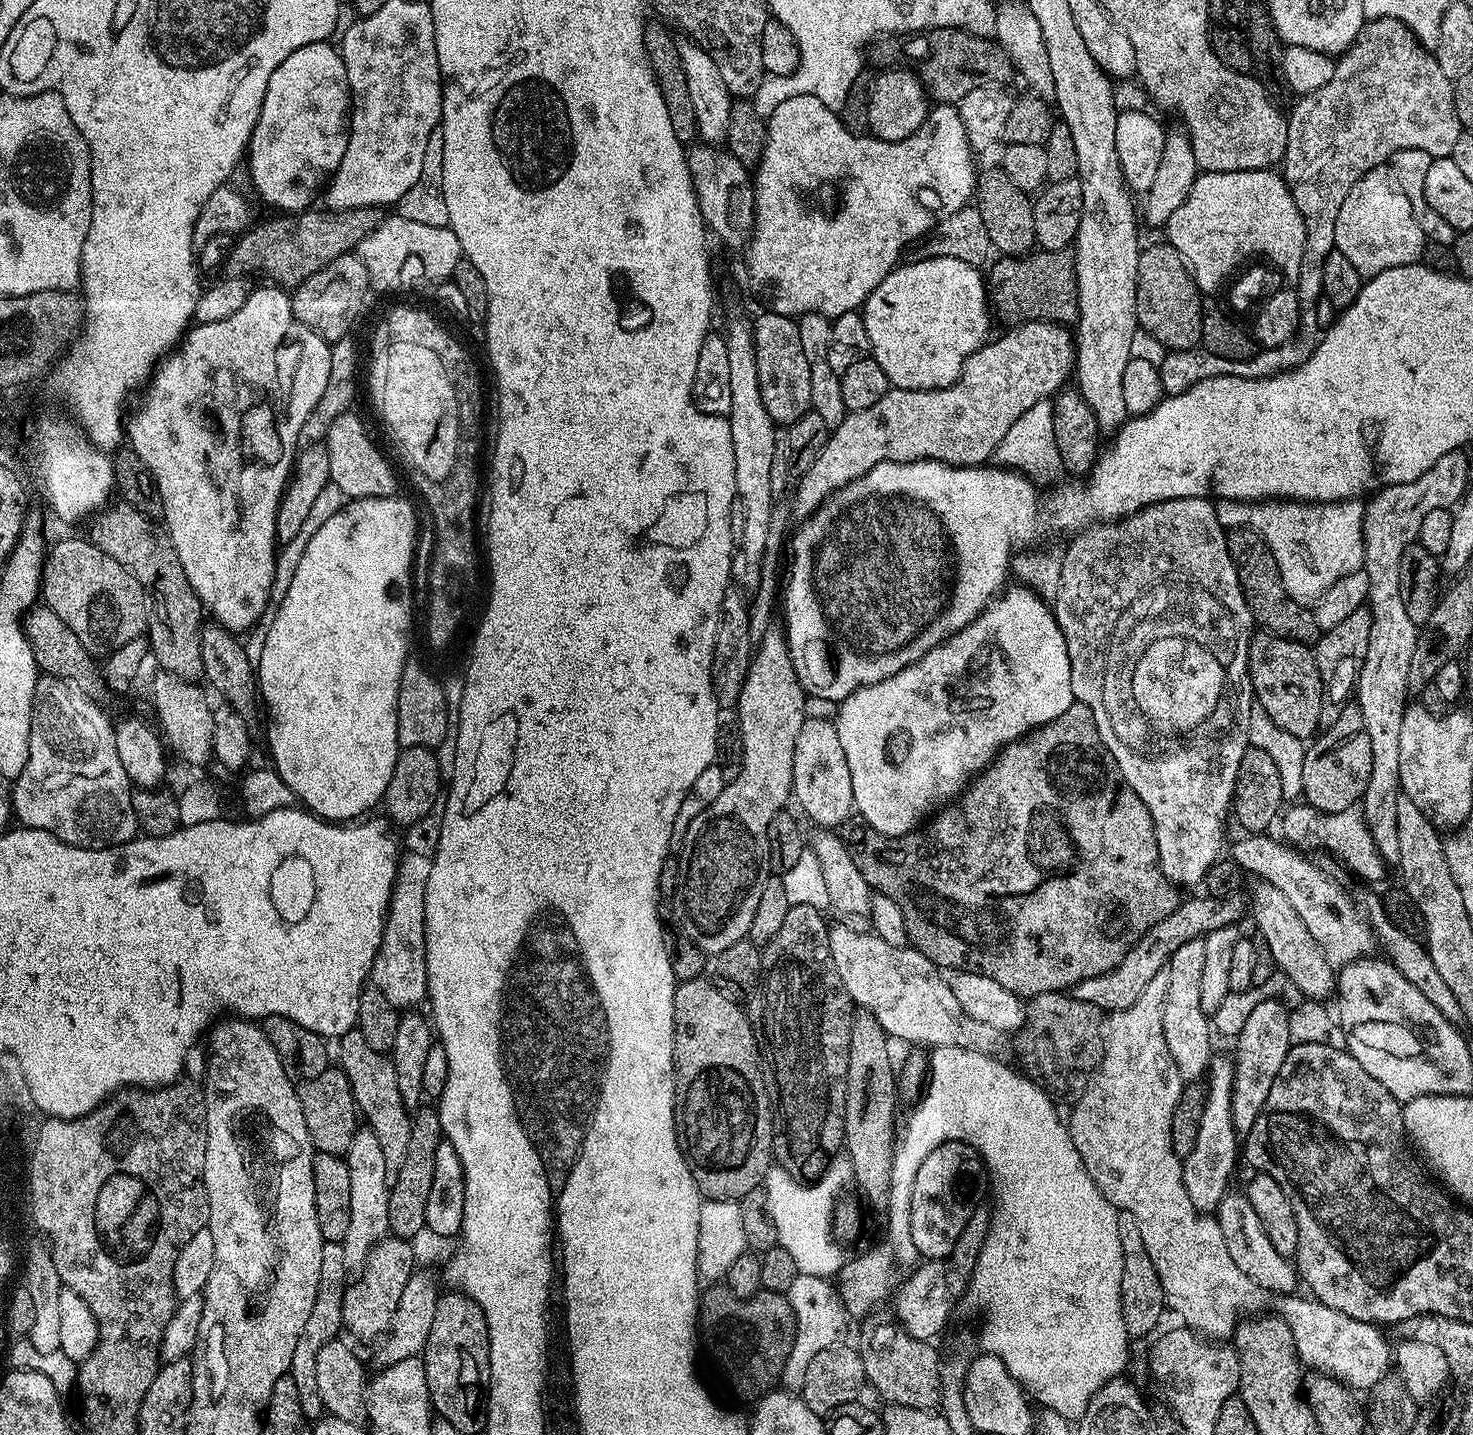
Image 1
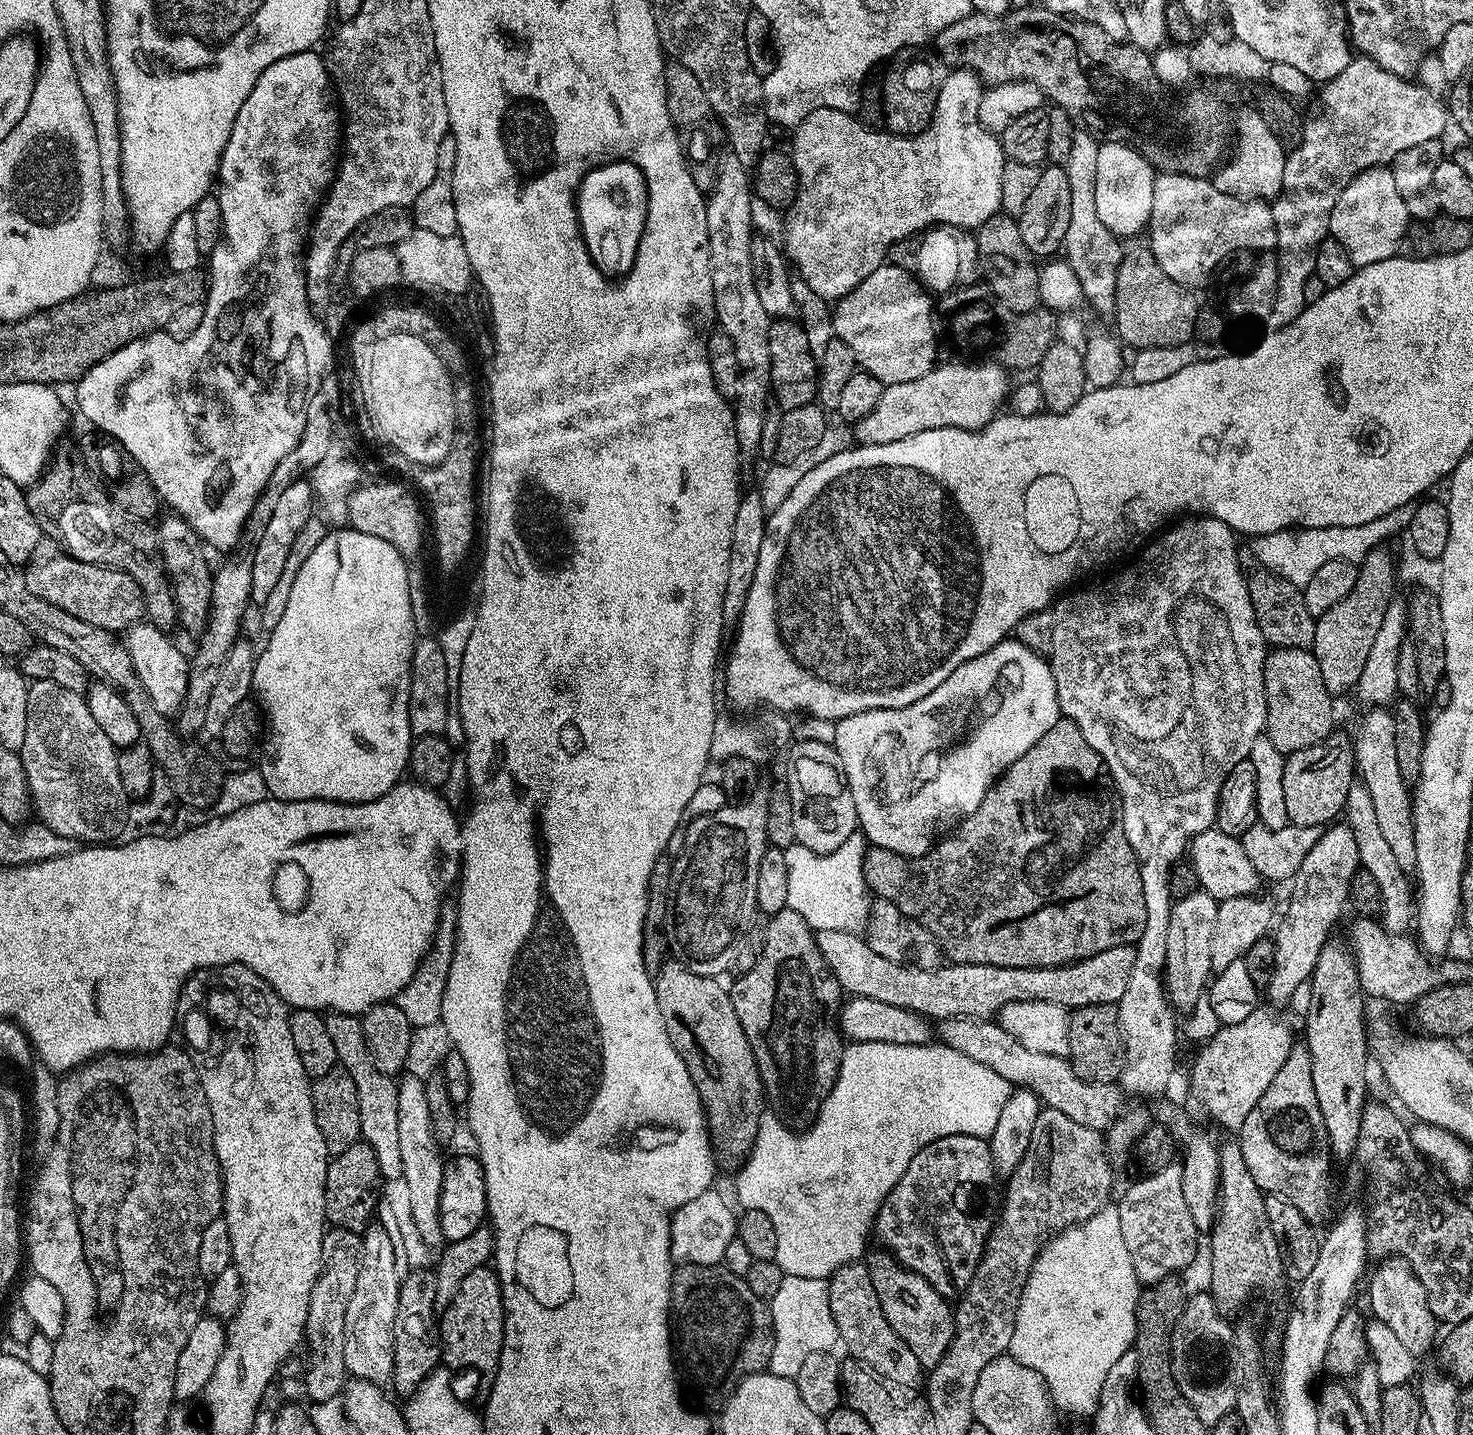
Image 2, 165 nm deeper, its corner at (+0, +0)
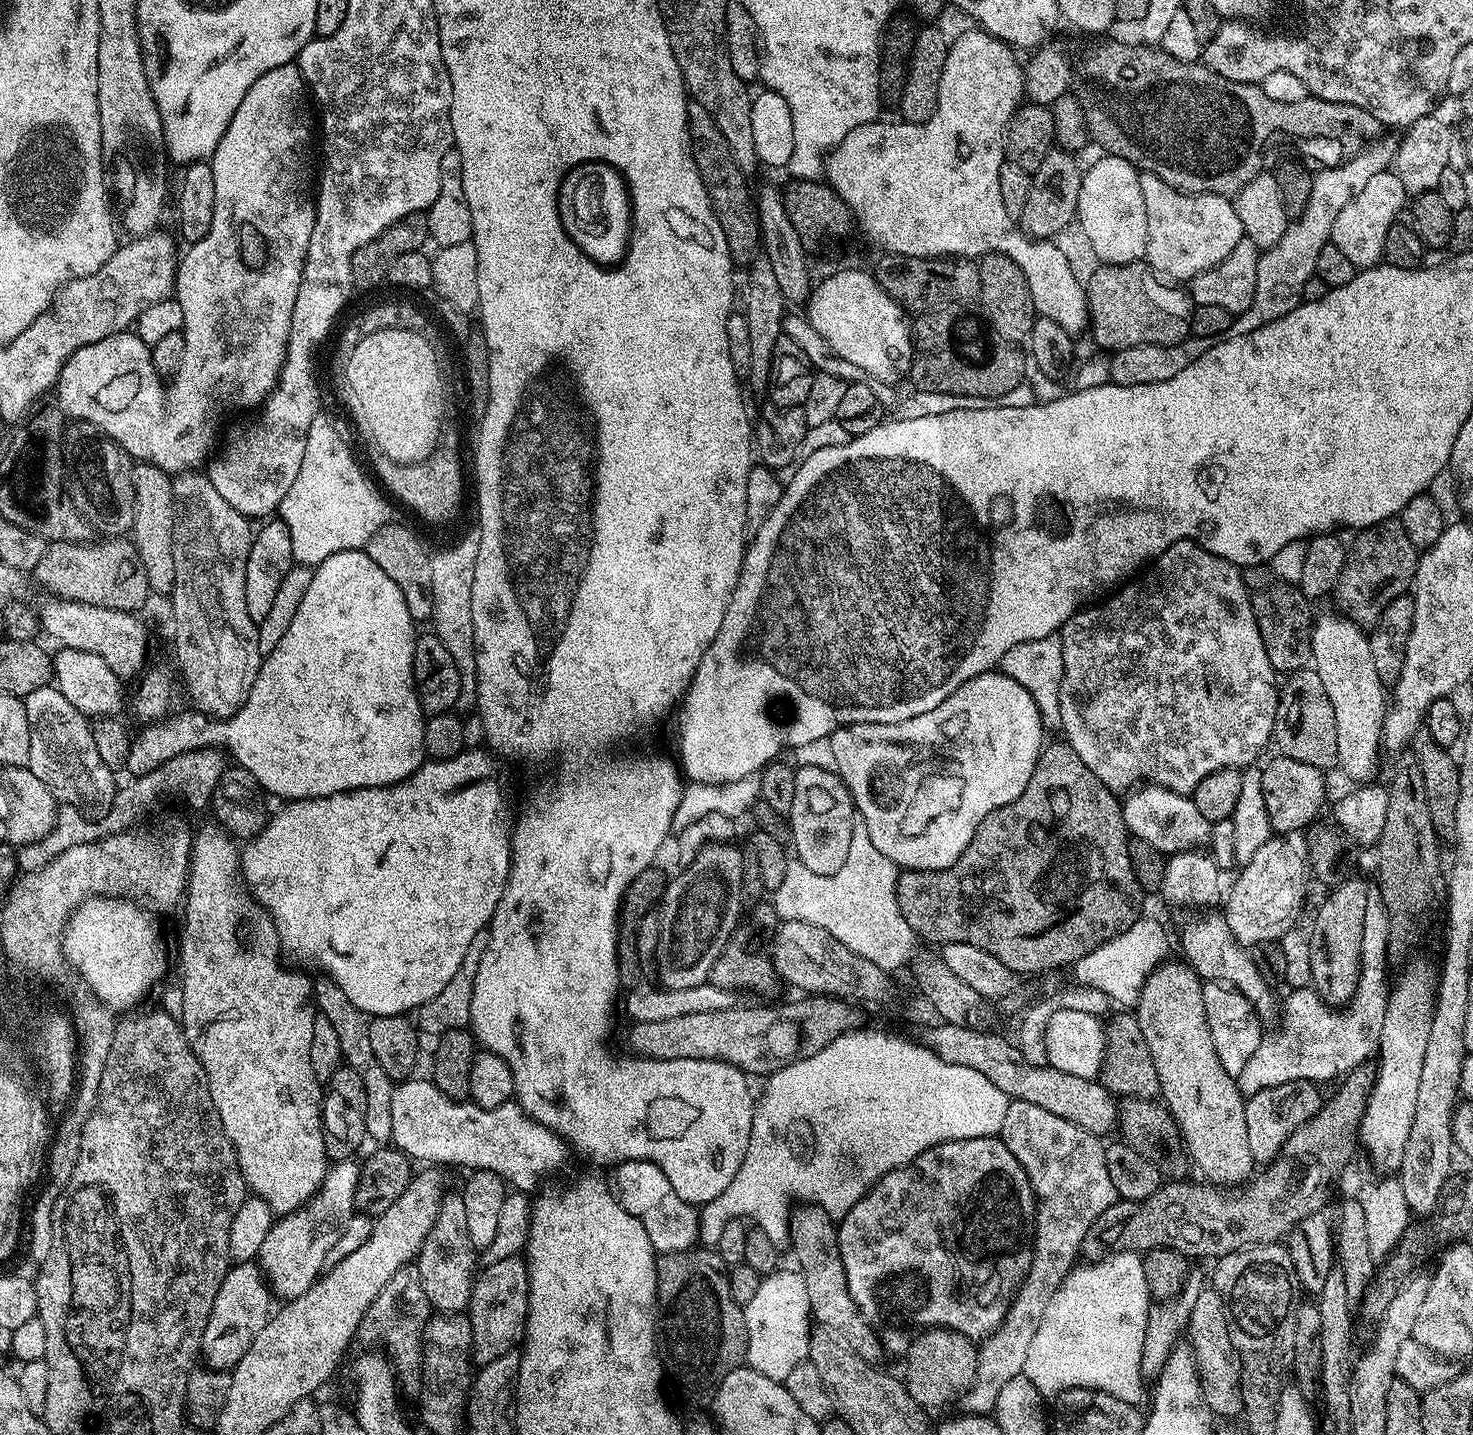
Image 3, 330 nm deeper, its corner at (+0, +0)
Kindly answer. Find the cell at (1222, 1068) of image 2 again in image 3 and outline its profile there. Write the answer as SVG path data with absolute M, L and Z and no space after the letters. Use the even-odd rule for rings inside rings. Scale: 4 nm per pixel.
M1369 887L1366 894L1366 922L1362 926L1362 958L1360 959L1360 977L1358 978L1358 986L1354 990L1352 999L1347 1004L1343 1005L1342 1010L1339 1007L1327 1004L1315 988L1307 986L1304 988L1291 989L1290 995L1284 1000L1284 1025L1280 1028L1280 1033L1277 1036L1261 1039L1258 1050L1254 1050L1254 1054L1250 1054L1250 1060L1246 1062L1246 1067L1242 1069L1242 1074L1236 1076L1236 1084L1240 1087L1240 1092L1245 1098L1258 1094L1258 1090L1263 1088L1273 1088L1274 1086L1282 1086L1286 1082L1294 1082L1295 1080L1310 1080L1313 1082L1321 1082L1320 1080L1332 1080L1343 1078L1350 1070L1354 1070L1354 1066L1365 1063L1369 1058L1377 1055L1380 1047L1380 1035L1382 1034L1382 1022L1386 1018L1386 1006L1388 1005L1388 996L1390 993L1390 980L1388 982L1388 960L1390 961L1390 953L1388 951L1388 919L1386 918L1386 910L1384 903L1380 897L1379 888Z

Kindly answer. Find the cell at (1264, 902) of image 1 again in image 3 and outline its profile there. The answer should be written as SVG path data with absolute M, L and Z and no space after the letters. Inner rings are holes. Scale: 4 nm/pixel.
M1145 783L1125 796L1128 797L1122 800L1124 825L1135 839L1145 840L1154 850L1165 854L1187 852L1209 843L1209 822L1198 814L1198 806L1185 793Z

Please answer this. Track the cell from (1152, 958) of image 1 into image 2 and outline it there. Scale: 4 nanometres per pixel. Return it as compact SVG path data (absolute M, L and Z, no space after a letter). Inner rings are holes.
M816 932L816 945L822 958L826 958L826 966L830 966L834 978L849 997L865 996L878 1002L890 1002L890 1006L902 1006L936 1022L955 1017L987 1021L1010 1002L1054 1002L1069 1010L1095 1004L1119 1005L1122 994L1126 994L1126 982L1130 982L1130 970L1134 970L1136 954L1133 945L1123 944L1102 950L1102 954L1094 954L1085 960L1076 960L1073 964L1049 968L948 962L938 970L922 970L907 963L895 964L890 962L890 958L882 958L882 954L874 954L867 939L855 932Z

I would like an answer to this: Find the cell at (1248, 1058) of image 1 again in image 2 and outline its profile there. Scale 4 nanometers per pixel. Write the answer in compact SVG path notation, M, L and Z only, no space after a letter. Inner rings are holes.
M1344 822L1325 827L1318 842L1310 848L1310 854L1302 858L1296 875L1290 881L1292 897L1288 900L1288 909L1274 928L1274 978L1270 978L1266 989L1273 1005L1287 1005L1294 990L1311 981L1318 966L1318 954L1322 954L1325 944L1329 943L1331 936L1328 935L1344 908L1346 912L1350 882L1360 868L1358 842Z

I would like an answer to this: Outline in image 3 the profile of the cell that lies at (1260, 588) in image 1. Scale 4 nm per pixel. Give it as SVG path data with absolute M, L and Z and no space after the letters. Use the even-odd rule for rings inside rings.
M1271 566L1243 569L1244 585L1248 588L1250 606L1266 646L1266 658L1277 674L1291 674L1299 668L1309 667L1312 659L1312 625L1314 612L1308 609L1309 597L1300 593L1299 587L1278 578Z

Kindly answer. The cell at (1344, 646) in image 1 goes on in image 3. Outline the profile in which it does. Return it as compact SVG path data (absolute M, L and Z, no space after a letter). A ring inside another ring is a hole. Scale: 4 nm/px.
M1399 518L1383 520L1369 528L1361 528L1355 533L1356 536L1350 540L1348 548L1348 557L1344 563L1342 574L1338 578L1334 589L1336 596L1335 607L1349 620L1353 620L1358 625L1375 625L1383 610L1390 602L1399 596L1405 595L1413 587L1416 579L1416 562L1418 559L1418 550L1410 538L1406 538L1406 530L1402 530L1402 522Z

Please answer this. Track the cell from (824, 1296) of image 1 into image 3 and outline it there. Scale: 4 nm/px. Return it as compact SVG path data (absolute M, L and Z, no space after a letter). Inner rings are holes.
M792 1268L777 1269L761 1279L757 1293L743 1309L747 1326L747 1365L766 1378L783 1383L794 1367L805 1363L811 1353L812 1307L803 1276Z

